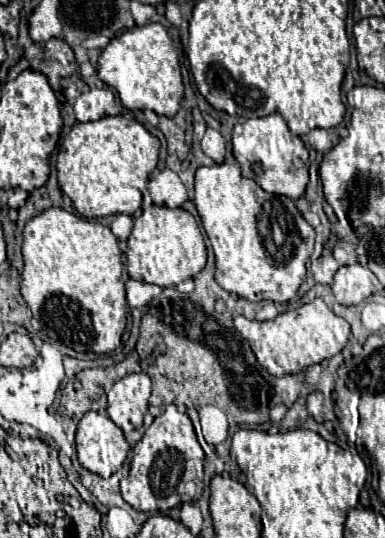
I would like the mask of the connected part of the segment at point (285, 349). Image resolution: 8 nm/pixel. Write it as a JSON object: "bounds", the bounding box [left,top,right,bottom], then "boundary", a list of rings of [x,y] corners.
{"bounds":[234,298,350,376],"boundary":[[[322,298],[302,304],[296,310],[278,314],[274,320],[266,320],[266,322],[256,322],[244,316],[236,316],[234,326],[250,342],[252,352],[258,358],[258,364],[264,366],[272,376],[300,374],[304,368],[312,364],[320,364],[322,360],[342,352],[342,348],[350,338],[350,324],[344,318],[336,316],[324,304]]]}

